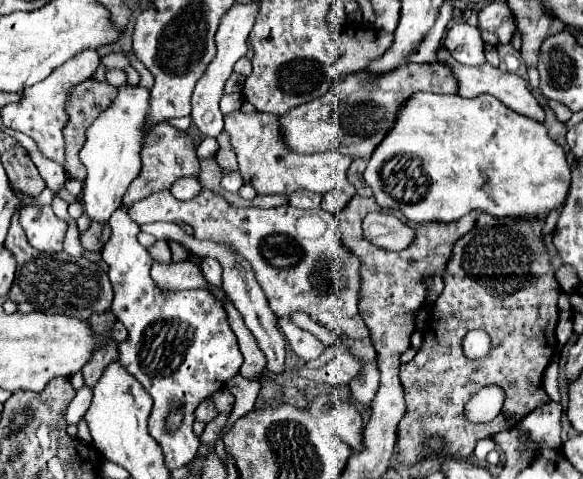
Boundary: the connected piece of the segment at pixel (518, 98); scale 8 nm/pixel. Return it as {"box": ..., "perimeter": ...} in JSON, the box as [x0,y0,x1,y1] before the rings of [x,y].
{"box":[437,47,545,121],"perimeter":[[[439,47],[437,49],[437,63],[443,63],[443,65],[449,65],[451,71],[453,71],[453,77],[457,81],[457,95],[461,97],[475,97],[479,93],[489,93],[493,97],[497,97],[501,103],[505,103],[509,109],[521,113],[521,115],[527,115],[535,121],[543,121],[545,119],[545,113],[543,109],[539,107],[537,99],[533,97],[533,93],[527,89],[527,83],[525,79],[521,79],[519,75],[513,75],[513,73],[507,73],[507,71],[501,71],[497,67],[491,67],[489,63],[485,65],[477,65],[477,67],[469,67],[469,65],[461,65],[459,61],[453,61],[453,57],[449,57],[449,51]]]}

